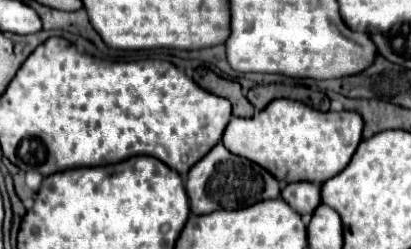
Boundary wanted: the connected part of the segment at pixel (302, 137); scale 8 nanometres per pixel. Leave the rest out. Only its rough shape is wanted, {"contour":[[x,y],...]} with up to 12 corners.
{"contour":[[275,99],[223,133],[281,183],[323,183],[351,161],[355,111]]}

